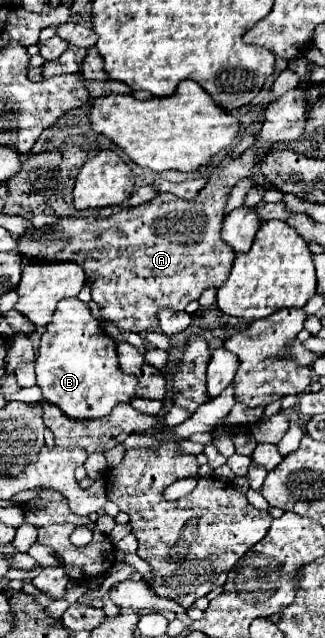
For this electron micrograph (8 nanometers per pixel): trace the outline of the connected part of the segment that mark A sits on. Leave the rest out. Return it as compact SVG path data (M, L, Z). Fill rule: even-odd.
M308 79L268 105L264 113L266 121L256 135L254 147L236 161L224 159L222 167L210 175L196 199L186 201L172 193L160 193L150 203L122 207L108 219L62 217L54 225L40 229L28 227L18 237L16 253L36 263L78 263L86 273L86 281L92 285L92 301L100 307L102 321L110 321L118 329L132 333L156 331L160 309L184 311L206 289L218 289L228 279L236 255L220 239L226 197L236 181L252 173L252 163L256 163L254 151L266 151L274 143L294 141L304 133L306 83Z

